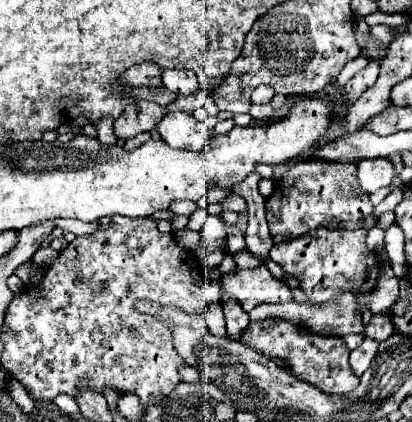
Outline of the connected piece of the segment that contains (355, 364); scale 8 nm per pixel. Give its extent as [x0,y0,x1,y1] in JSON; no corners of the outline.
[350,339,378,377]

